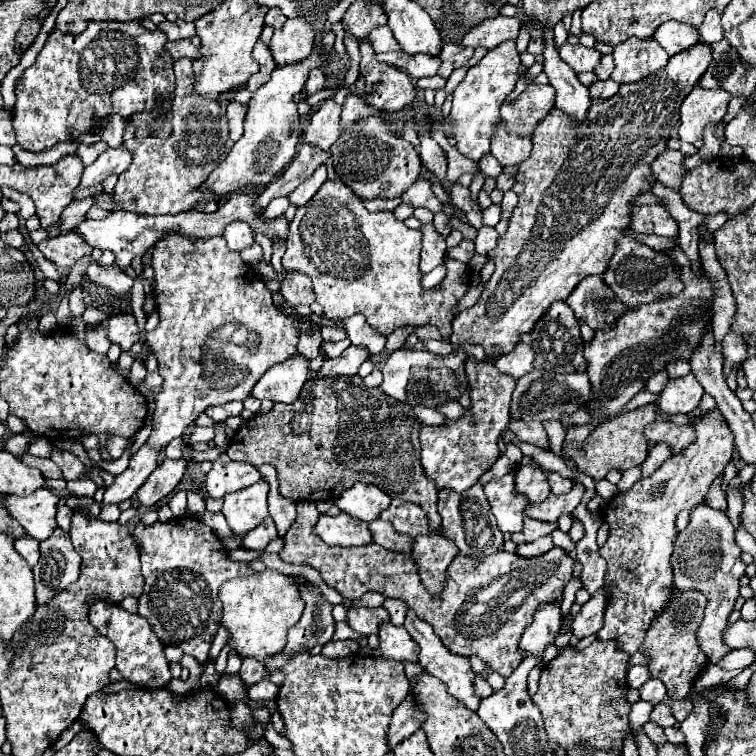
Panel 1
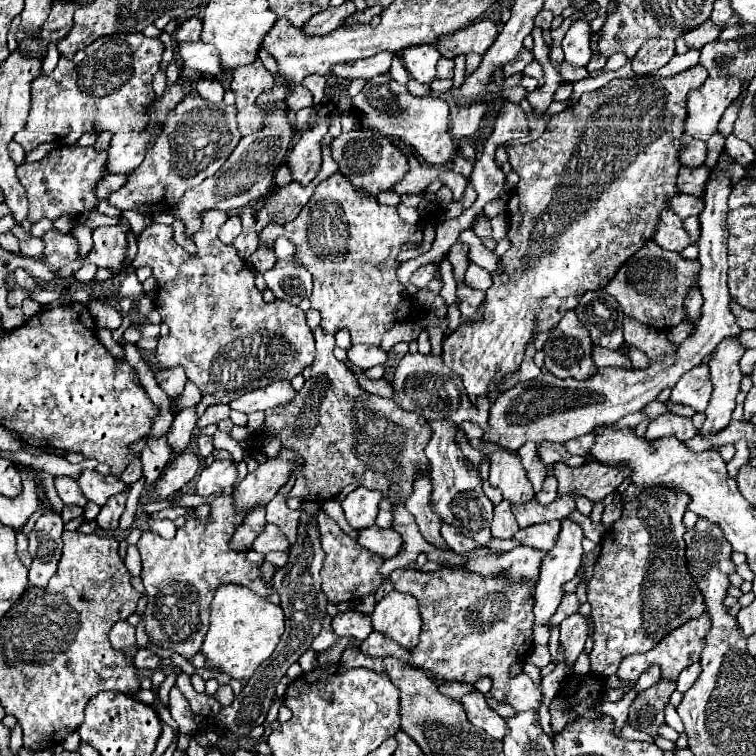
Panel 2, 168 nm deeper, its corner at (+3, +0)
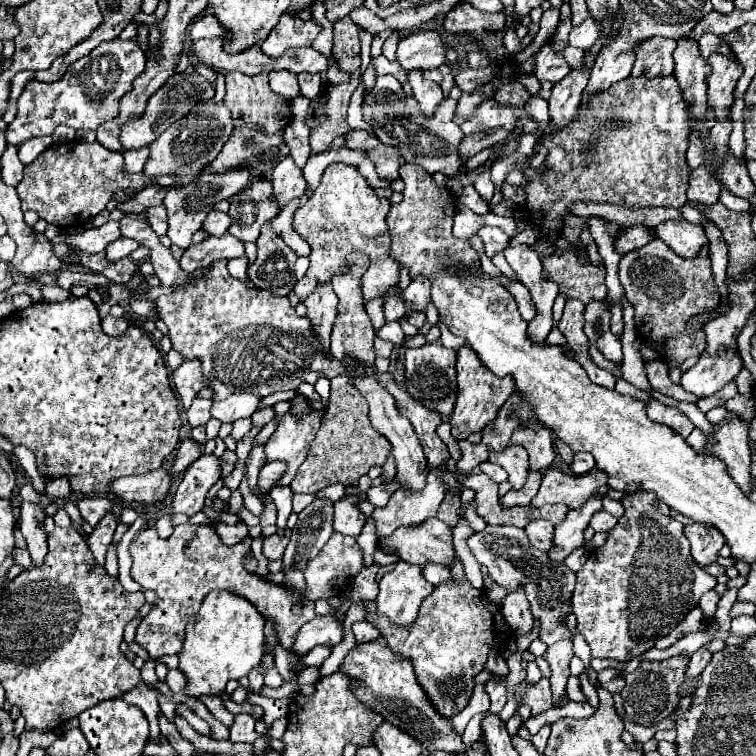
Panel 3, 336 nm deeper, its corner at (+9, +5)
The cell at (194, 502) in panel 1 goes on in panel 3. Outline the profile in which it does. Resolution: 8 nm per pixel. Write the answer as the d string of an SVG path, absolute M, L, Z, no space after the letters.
M215 524L213 526L221 538L221 542L225 546L235 546L239 542L245 540L245 536L249 534L249 528L245 524L237 524L237 526L227 526L227 524Z

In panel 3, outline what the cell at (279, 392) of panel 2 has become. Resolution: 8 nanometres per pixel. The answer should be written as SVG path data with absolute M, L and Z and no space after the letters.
M233 394L231 398L225 398L221 402L213 402L211 406L211 418L217 418L219 422L235 422L239 418L249 418L259 404L259 398L253 394Z

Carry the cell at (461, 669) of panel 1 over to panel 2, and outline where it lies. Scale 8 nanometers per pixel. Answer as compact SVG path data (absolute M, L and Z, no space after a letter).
M473 689L471 693L463 695L463 697L459 699L459 703L463 705L463 709L465 709L469 721L471 721L475 727L487 731L493 739L503 739L505 731L509 731L509 729L505 727L503 717L499 717L497 713L493 713L493 711L489 709L489 705L485 703L485 695L483 695L481 691Z

